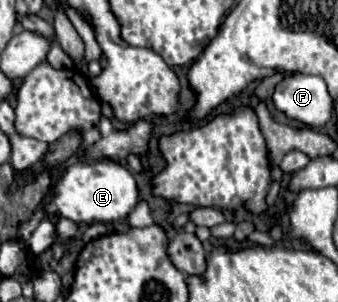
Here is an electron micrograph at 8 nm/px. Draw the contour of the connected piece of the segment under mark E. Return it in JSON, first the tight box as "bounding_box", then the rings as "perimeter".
{"bounding_box":[46,160,138,224],"perimeter":[[[102,160],[90,164],[78,162],[68,166],[62,178],[56,182],[46,212],[50,218],[54,212],[60,212],[62,216],[74,220],[76,224],[94,224],[94,222],[110,224],[124,220],[134,210],[136,202],[138,202],[138,188],[128,168],[120,166],[114,160]]]}

